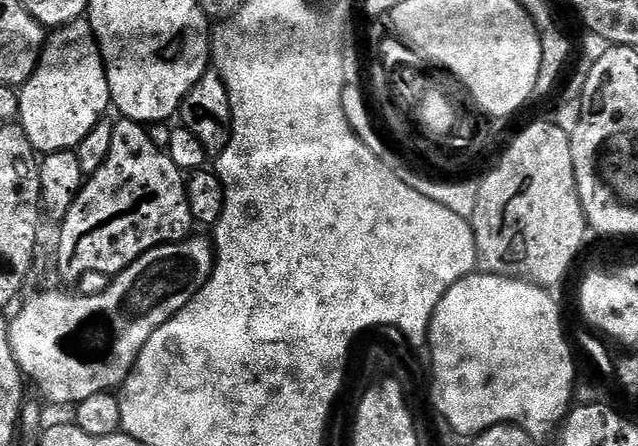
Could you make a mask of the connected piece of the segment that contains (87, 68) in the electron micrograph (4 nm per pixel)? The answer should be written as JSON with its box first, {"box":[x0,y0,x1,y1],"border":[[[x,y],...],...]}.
{"box":[17,20,111,156],"border":[[[79,20],[67,26],[55,29],[54,34],[45,39],[42,54],[38,57],[38,66],[35,67],[30,79],[18,90],[20,100],[20,112],[17,121],[24,128],[28,140],[38,150],[39,155],[45,156],[57,150],[74,150],[84,136],[92,128],[96,128],[98,122],[103,121],[102,114],[107,109],[111,109],[110,89],[106,79],[106,65],[102,62],[102,56],[98,53],[98,48],[89,25],[85,21]]]}

